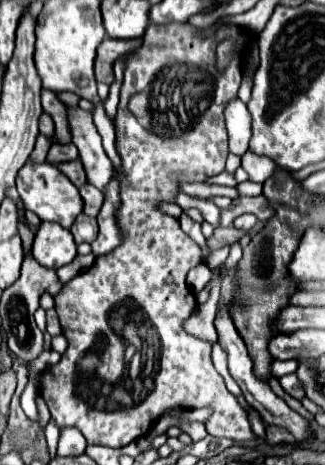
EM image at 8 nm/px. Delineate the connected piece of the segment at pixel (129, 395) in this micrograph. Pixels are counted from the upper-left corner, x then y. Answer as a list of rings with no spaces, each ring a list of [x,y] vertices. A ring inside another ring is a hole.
[[[150,24],[150,26],[146,28],[144,42],[142,42],[140,50],[134,52],[134,54],[130,54],[130,58],[128,58],[128,62],[126,62],[124,84],[122,84],[122,90],[120,90],[118,114],[116,114],[116,120],[114,120],[114,124],[116,124],[116,148],[118,148],[118,154],[120,154],[120,158],[122,158],[122,166],[120,166],[120,172],[116,172],[116,178],[118,178],[118,174],[124,176],[124,182],[120,182],[122,206],[120,206],[120,210],[118,210],[118,222],[120,222],[122,230],[126,230],[126,240],[124,240],[122,246],[118,246],[118,250],[112,250],[110,254],[98,256],[92,268],[88,268],[86,272],[78,274],[76,278],[72,278],[72,280],[70,280],[68,284],[64,284],[62,290],[54,296],[54,302],[56,302],[54,308],[56,308],[58,318],[60,318],[62,336],[68,340],[68,348],[66,348],[66,352],[62,354],[60,362],[54,364],[52,368],[44,370],[42,376],[40,376],[40,394],[42,394],[42,398],[46,400],[46,404],[48,404],[48,408],[50,408],[50,416],[52,416],[52,420],[56,422],[56,426],[58,426],[60,430],[64,430],[66,426],[78,428],[78,430],[82,432],[82,436],[88,440],[88,444],[100,444],[100,446],[110,446],[110,448],[122,448],[122,446],[130,444],[132,440],[142,438],[142,436],[150,430],[152,422],[154,422],[156,418],[160,418],[168,408],[182,408],[182,410],[188,408],[188,410],[192,410],[192,408],[204,408],[204,406],[212,406],[212,408],[214,408],[212,418],[206,422],[206,430],[208,430],[210,436],[216,436],[216,438],[230,438],[230,440],[236,440],[236,442],[244,442],[244,440],[254,438],[254,432],[250,432],[250,422],[248,422],[248,416],[246,416],[244,408],[240,406],[238,398],[236,398],[234,394],[228,392],[228,388],[226,388],[226,384],[224,384],[224,378],[216,372],[216,368],[214,368],[214,364],[212,364],[212,356],[210,356],[210,354],[212,354],[212,344],[210,344],[208,340],[202,340],[202,338],[198,338],[198,336],[192,336],[192,334],[186,332],[186,328],[184,328],[184,322],[196,312],[196,306],[198,306],[198,302],[194,302],[194,296],[192,296],[194,292],[190,292],[190,288],[186,286],[184,280],[186,280],[188,270],[194,268],[196,264],[200,264],[200,262],[204,260],[204,258],[202,258],[202,250],[200,250],[200,246],[198,246],[188,234],[182,232],[180,222],[178,222],[176,218],[162,214],[162,212],[156,208],[158,202],[172,202],[170,198],[174,198],[174,196],[178,194],[178,182],[184,182],[184,180],[188,180],[188,182],[204,182],[208,176],[216,176],[216,174],[220,174],[220,172],[224,170],[224,162],[226,162],[226,156],[228,156],[228,136],[226,136],[224,110],[226,110],[228,102],[232,102],[232,100],[238,98],[238,88],[240,88],[240,82],[242,82],[242,70],[240,70],[242,66],[240,66],[238,60],[234,60],[234,62],[226,68],[226,72],[218,72],[218,70],[214,68],[214,62],[216,62],[216,44],[218,44],[220,40],[224,40],[224,38],[234,38],[238,32],[240,32],[240,30],[238,30],[236,26],[224,26],[224,28],[220,28],[214,36],[210,36],[210,38],[200,38],[200,36],[198,36],[198,28],[194,28],[194,26],[190,26],[190,24],[168,24],[168,26],[154,26],[154,24]],[[158,80],[162,82],[160,86],[162,86],[162,92],[164,92],[162,96],[166,98],[166,106],[164,106],[164,110],[160,110],[158,122],[152,124],[152,128],[144,128],[140,122],[136,122],[136,116],[128,110],[128,100],[130,100],[132,94],[152,90],[152,86],[154,86]],[[128,348],[130,348],[130,352],[134,352],[130,358],[126,358]],[[104,352],[108,352],[106,368],[104,368],[104,370],[98,370],[98,368],[102,368],[102,364],[104,364],[102,358],[100,358]]]

